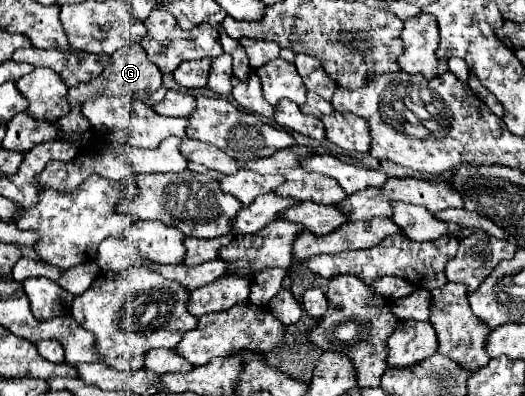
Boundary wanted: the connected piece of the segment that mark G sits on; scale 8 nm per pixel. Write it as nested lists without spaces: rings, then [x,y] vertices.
[[[126,46],[122,50],[116,50],[112,56],[110,56],[110,64],[104,68],[104,72],[86,82],[86,84],[78,84],[74,88],[68,88],[68,104],[70,104],[70,114],[62,116],[58,122],[56,122],[56,130],[64,136],[74,136],[74,134],[82,134],[90,128],[90,124],[86,122],[86,118],[82,118],[82,112],[80,112],[80,106],[84,102],[84,98],[90,98],[94,94],[106,94],[106,96],[132,96],[132,98],[138,98],[138,100],[146,100],[150,94],[154,94],[162,84],[162,74],[158,70],[158,66],[154,66],[154,62],[150,62],[146,58],[146,52],[140,48],[140,46]]]

